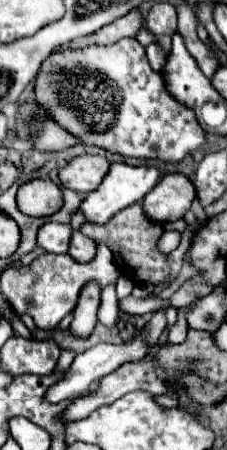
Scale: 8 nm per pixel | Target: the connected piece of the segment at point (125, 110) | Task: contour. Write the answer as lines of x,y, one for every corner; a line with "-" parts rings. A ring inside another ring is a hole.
122,39
108,47
86,47
80,51
64,51
46,57
36,79
36,101
42,105
56,123
68,129
84,145
98,145
122,157
180,161
188,153
198,151
206,133
198,127
194,111
172,99
164,87
160,73
152,71
144,47
136,39

